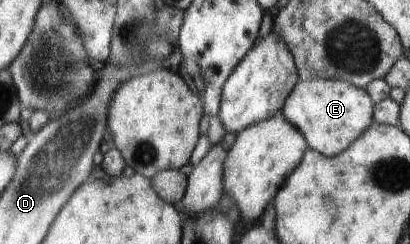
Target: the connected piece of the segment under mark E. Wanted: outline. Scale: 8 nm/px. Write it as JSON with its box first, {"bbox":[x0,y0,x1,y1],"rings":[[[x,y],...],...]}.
{"bbox":[281,78,374,156],"rings":[[[318,78],[300,81],[287,98],[281,114],[302,133],[313,150],[323,152],[323,156],[335,156],[363,136],[371,124],[374,108],[366,89],[347,81]]]}

